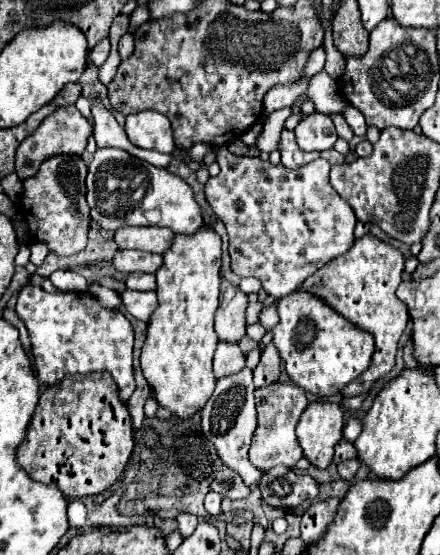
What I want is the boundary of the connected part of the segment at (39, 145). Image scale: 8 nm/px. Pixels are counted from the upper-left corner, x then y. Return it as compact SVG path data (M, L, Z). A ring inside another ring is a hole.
M64 106L64 108L58 108L52 116L48 116L40 128L36 128L36 132L32 132L32 136L28 136L18 152L16 152L16 174L26 180L28 176L34 176L38 172L38 166L52 158L52 156L58 156L58 154L82 154L84 148L86 148L86 138L90 134L90 122L80 116L78 108L76 106Z

